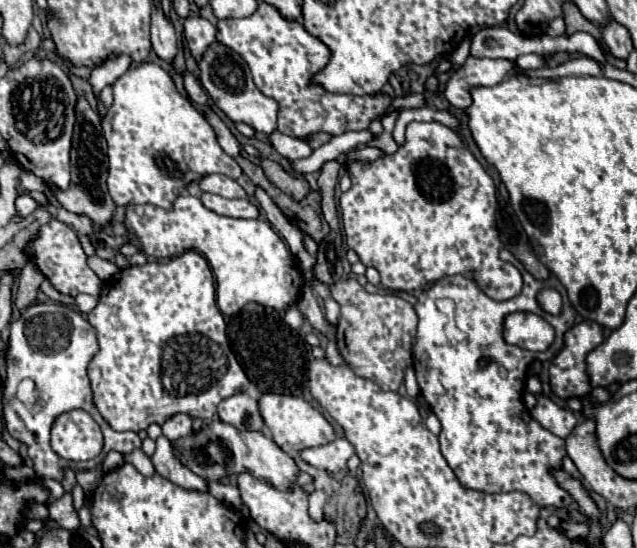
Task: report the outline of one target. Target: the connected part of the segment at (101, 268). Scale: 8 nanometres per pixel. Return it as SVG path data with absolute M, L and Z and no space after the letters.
M89 257L87 259L87 265L95 271L95 275L99 277L99 279L103 279L103 281L107 281L115 271L117 271L117 267L115 265L109 265L109 261L101 261L101 259L97 259L97 257Z

